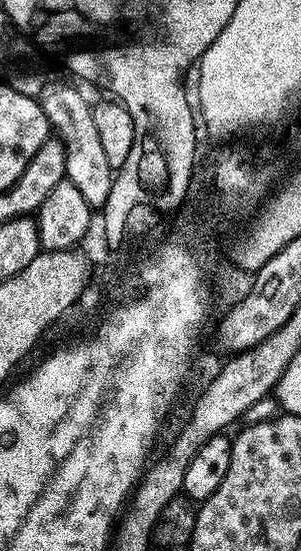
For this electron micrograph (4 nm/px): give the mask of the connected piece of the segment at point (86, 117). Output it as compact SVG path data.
M47 83L42 89L40 103L51 129L65 148L65 179L71 180L76 190L84 194L84 202L88 202L91 209L105 209L116 169L108 162L108 154L104 152L104 142L100 142L91 101L86 101L70 84Z

